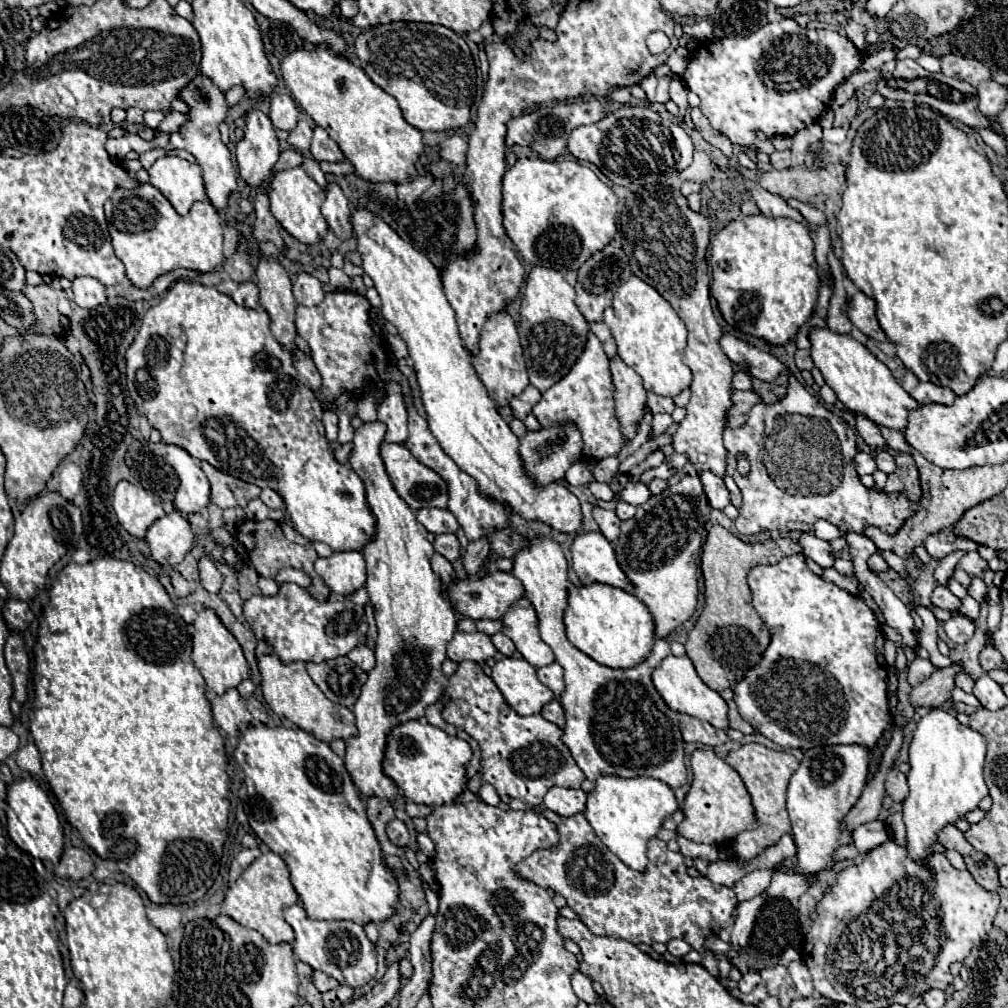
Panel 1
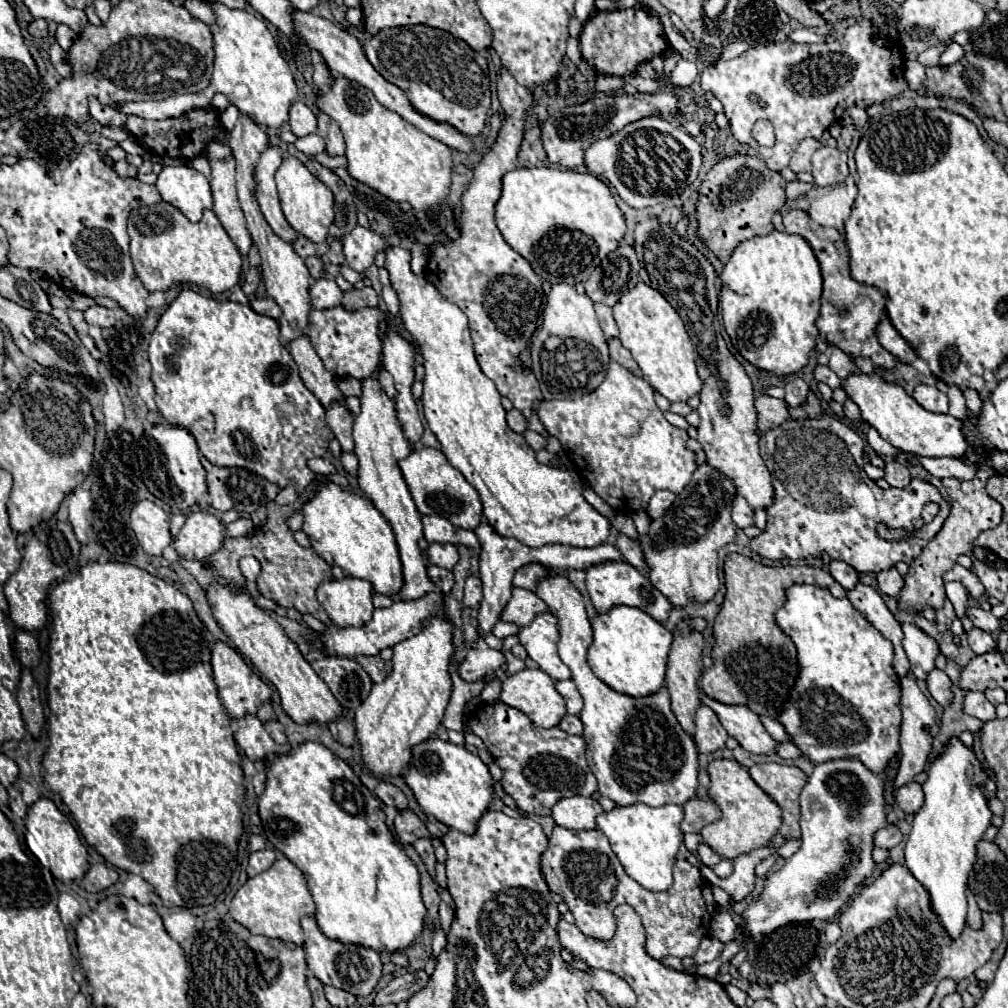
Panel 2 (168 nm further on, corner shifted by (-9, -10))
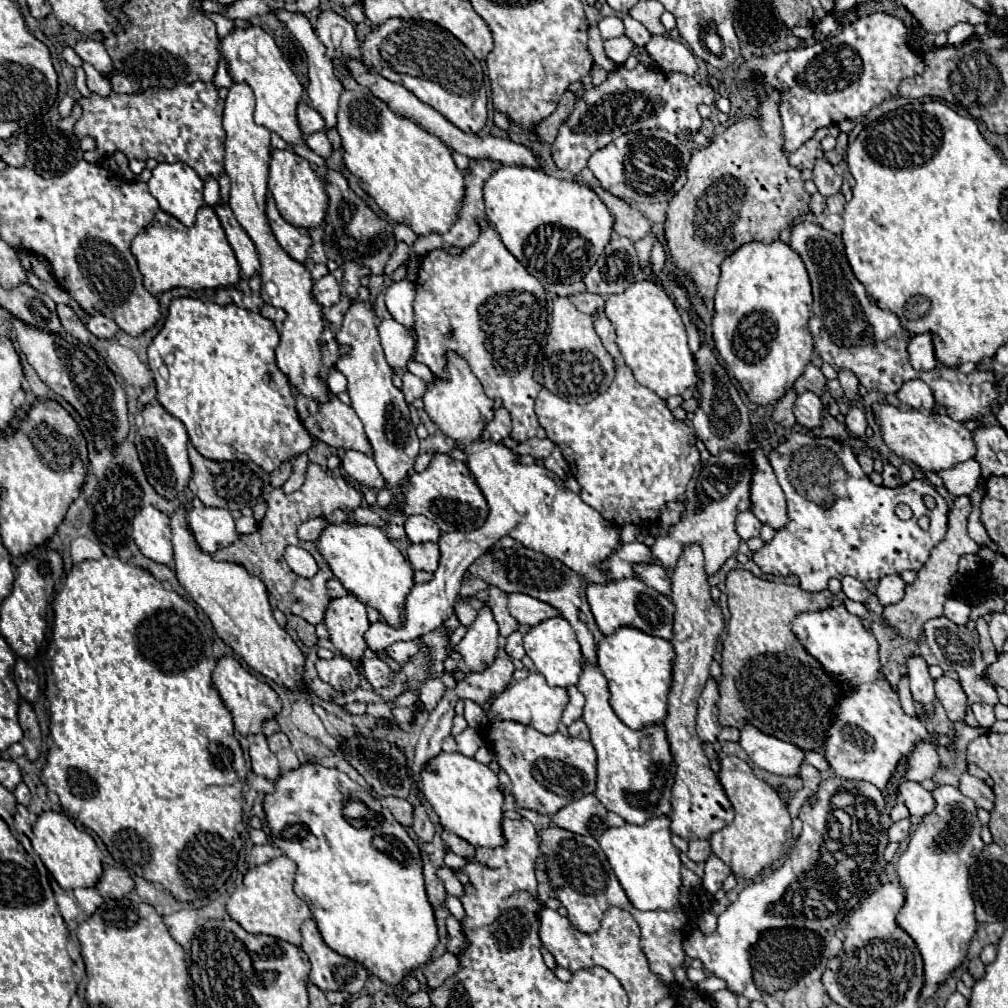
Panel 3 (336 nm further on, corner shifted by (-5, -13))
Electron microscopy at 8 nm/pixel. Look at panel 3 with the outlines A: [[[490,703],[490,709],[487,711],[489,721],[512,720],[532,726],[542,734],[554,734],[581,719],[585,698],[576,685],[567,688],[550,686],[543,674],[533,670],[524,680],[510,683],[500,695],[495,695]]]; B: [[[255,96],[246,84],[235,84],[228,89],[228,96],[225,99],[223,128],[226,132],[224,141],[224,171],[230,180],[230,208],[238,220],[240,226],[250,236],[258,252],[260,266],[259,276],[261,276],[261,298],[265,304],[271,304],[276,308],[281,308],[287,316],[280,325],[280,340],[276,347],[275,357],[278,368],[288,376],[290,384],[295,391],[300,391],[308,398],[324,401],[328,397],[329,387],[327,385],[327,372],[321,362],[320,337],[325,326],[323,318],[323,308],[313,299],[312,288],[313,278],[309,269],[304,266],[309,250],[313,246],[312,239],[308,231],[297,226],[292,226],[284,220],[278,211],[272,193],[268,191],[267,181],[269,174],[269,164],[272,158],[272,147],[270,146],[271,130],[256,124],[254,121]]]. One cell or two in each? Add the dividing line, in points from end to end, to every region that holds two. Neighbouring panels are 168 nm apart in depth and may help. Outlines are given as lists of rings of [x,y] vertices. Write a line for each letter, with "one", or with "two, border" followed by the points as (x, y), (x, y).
A: two, border (565, 688), (568, 700), (560, 717), (562, 727)
B: two, border (268, 191), (265, 194), (264, 209), (267, 224), (277, 243), (294, 259), (303, 263)

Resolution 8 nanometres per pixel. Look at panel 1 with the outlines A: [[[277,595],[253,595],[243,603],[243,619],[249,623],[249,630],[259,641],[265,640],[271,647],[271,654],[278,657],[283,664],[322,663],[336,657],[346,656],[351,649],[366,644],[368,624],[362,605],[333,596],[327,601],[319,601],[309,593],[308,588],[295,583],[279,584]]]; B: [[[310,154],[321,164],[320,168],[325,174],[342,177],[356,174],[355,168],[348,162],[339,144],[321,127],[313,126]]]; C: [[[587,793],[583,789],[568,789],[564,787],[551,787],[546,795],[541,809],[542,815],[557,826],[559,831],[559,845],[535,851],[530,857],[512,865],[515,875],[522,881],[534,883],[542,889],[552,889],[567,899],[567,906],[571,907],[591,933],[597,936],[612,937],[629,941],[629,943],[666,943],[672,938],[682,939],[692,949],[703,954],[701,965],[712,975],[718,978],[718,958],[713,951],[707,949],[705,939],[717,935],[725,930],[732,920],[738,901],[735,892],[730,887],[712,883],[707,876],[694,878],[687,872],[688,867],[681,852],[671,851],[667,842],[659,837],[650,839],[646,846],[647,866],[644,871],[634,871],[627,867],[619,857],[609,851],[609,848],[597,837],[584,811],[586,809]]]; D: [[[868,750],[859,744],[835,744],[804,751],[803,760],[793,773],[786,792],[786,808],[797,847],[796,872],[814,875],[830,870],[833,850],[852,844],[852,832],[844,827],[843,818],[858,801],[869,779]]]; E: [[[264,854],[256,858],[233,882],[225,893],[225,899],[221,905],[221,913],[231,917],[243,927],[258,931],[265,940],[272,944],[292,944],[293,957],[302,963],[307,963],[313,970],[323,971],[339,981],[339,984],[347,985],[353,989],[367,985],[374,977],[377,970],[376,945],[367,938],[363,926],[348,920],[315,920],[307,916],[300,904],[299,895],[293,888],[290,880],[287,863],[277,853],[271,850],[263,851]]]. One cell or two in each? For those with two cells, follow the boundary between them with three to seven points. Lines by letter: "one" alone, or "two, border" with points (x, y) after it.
A: one
B: two, border (347, 161), (343, 160), (333, 163), (322, 161), (320, 163)
C: two, border (543, 808), (549, 808), (563, 816), (571, 816), (577, 812), (583, 812)
D: one
E: two, border (298, 903), (291, 904), (283, 911), (283, 918), (293, 932), (292, 943)

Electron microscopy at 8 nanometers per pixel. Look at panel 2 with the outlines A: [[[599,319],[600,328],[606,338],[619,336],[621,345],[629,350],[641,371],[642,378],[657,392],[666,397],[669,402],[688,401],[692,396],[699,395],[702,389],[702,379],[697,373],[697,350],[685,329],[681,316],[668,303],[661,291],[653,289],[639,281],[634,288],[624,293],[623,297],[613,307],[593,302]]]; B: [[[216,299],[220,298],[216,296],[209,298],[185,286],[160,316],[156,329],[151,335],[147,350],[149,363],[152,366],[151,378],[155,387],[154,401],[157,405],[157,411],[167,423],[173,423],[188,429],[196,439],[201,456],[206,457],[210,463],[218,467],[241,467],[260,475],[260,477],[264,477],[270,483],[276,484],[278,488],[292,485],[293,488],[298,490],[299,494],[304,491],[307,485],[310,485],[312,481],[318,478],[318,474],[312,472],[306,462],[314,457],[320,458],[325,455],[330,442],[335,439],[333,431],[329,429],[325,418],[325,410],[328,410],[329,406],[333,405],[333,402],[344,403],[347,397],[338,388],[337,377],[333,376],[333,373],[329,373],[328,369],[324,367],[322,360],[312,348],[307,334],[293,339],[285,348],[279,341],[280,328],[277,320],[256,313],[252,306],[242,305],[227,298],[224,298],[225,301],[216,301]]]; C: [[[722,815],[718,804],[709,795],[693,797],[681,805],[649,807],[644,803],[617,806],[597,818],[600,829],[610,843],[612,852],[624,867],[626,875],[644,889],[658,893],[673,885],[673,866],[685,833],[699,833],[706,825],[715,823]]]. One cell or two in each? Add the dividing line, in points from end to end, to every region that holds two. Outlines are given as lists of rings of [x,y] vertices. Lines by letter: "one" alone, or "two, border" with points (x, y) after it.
A: two, border (612, 307), (612, 316), (619, 335)
B: two, border (287, 347), (289, 355), (297, 367), (299, 378), (325, 409)
C: two, border (683, 806), (683, 817), (679, 822), (679, 828), (683, 834)

